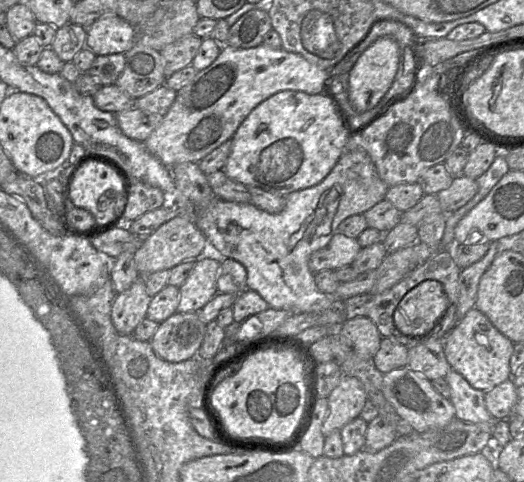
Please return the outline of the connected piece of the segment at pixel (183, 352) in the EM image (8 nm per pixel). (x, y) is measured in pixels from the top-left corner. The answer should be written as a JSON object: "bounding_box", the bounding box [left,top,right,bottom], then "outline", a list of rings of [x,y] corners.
{"bounding_box":[150,312,205,363],"outline":[[[176,312],[158,325],[150,344],[159,358],[179,363],[197,357],[205,331],[197,312]]]}

